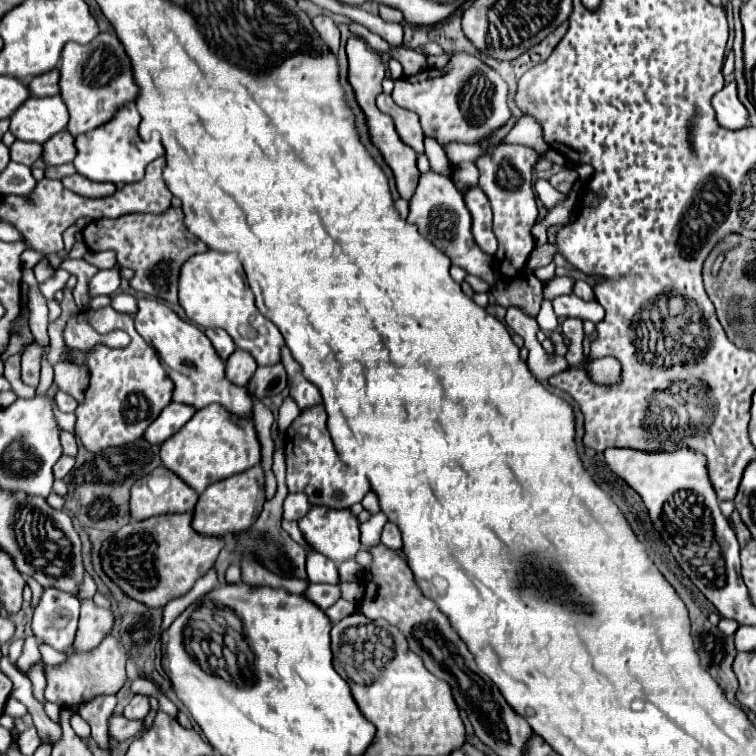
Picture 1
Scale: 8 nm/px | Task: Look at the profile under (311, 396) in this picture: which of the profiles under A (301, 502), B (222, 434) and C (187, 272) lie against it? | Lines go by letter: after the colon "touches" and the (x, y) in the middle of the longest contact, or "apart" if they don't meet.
A: apart
B: apart
C: touches (280, 353)

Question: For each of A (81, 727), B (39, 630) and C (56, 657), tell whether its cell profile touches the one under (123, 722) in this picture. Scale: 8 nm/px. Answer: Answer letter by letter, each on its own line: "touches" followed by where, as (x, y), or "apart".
A: apart
B: apart
C: apart

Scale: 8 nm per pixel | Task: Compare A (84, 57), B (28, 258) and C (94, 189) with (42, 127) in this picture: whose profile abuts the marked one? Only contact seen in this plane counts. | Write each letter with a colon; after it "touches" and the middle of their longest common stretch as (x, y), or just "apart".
A: touches (67, 109)
B: apart
C: apart

